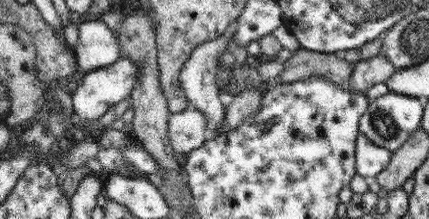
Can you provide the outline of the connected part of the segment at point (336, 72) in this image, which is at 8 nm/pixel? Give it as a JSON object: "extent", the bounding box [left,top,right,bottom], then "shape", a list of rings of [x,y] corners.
{"extent":[278,49,353,87],"shape":[[[297,49],[285,60],[285,71],[280,74],[278,82],[294,83],[309,77],[321,77],[342,87],[349,82],[353,73],[344,53],[344,51],[322,53]]]}

